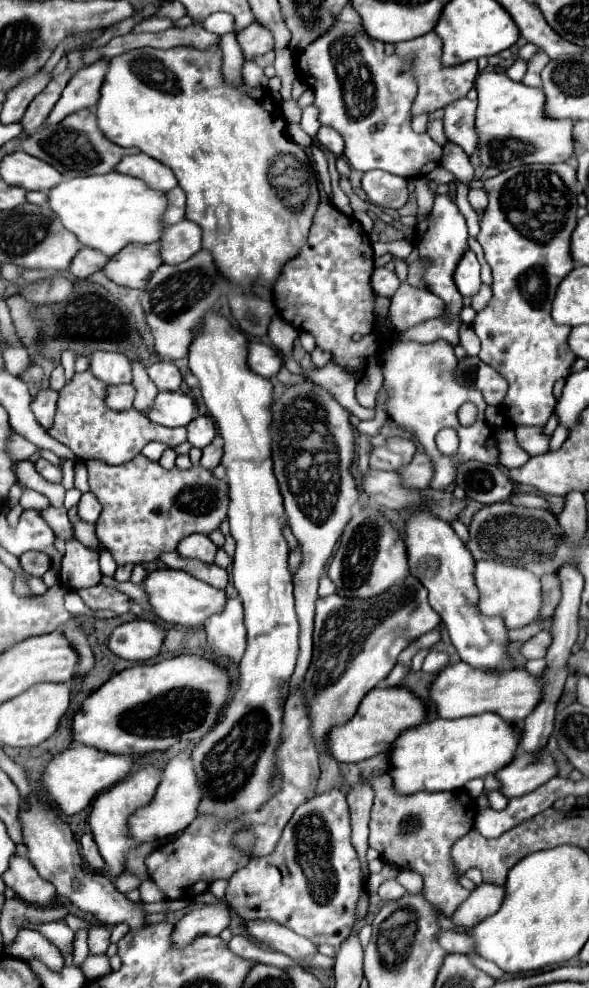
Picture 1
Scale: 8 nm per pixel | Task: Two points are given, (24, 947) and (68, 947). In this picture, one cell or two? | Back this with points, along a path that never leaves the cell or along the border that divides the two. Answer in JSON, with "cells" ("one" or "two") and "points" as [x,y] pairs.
{"cells":"two","points":[[30,927],[43,933],[44,937],[53,946],[56,946],[57,950],[60,950],[60,953],[63,955],[63,958],[65,958]]}

